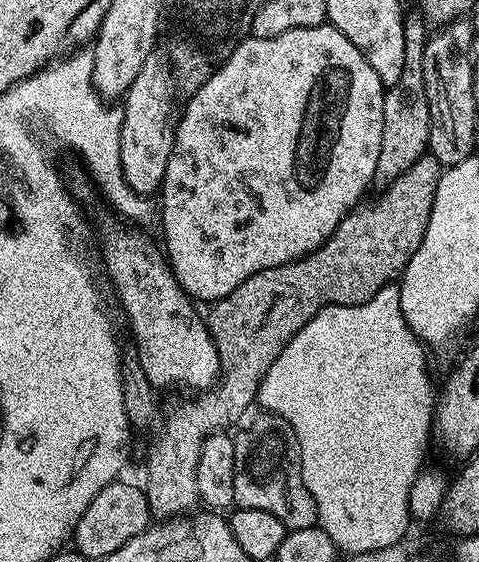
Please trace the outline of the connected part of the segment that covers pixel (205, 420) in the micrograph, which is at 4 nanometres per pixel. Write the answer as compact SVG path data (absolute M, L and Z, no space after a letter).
M421 156L413 166L400 178L385 185L375 200L367 199L351 208L349 214L332 230L330 237L315 252L301 256L280 266L272 266L268 270L260 270L260 274L252 274L232 294L222 300L215 300L209 305L210 313L205 313L206 329L210 332L214 345L218 347L218 357L222 371L220 379L213 388L205 389L195 400L186 400L178 404L170 413L163 415L158 438L150 450L146 460L146 499L151 501L155 509L166 514L186 514L199 503L196 490L196 466L202 457L202 446L207 436L229 429L229 424L237 416L246 412L246 407L255 403L258 387L268 374L272 362L284 350L284 346L311 318L330 304L336 306L352 306L363 304L374 297L380 289L391 282L397 281L408 266L412 254L420 250L420 242L424 242L424 230L428 230L428 222L432 214L432 202L436 194L436 186L440 182L444 168L435 156Z

